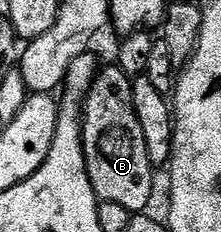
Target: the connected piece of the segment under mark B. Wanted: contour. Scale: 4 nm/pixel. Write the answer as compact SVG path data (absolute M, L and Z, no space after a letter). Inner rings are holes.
M117 65L103 66L92 81L90 92L86 94L82 105L82 148L92 189L101 202L113 201L132 213L147 210L146 206L154 195L156 168L148 157L148 145L144 145L144 132L140 130L140 121L136 121L136 109L132 105L131 76L124 74Z

